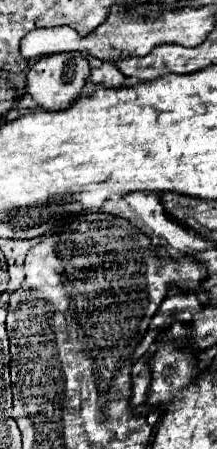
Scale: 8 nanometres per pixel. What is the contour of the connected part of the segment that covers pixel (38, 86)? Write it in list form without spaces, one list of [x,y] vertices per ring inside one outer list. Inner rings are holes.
[[[79,52],[49,54],[29,68],[25,90],[43,110],[63,110],[63,108],[69,108],[81,96],[89,74],[91,74],[91,68],[83,54]]]

